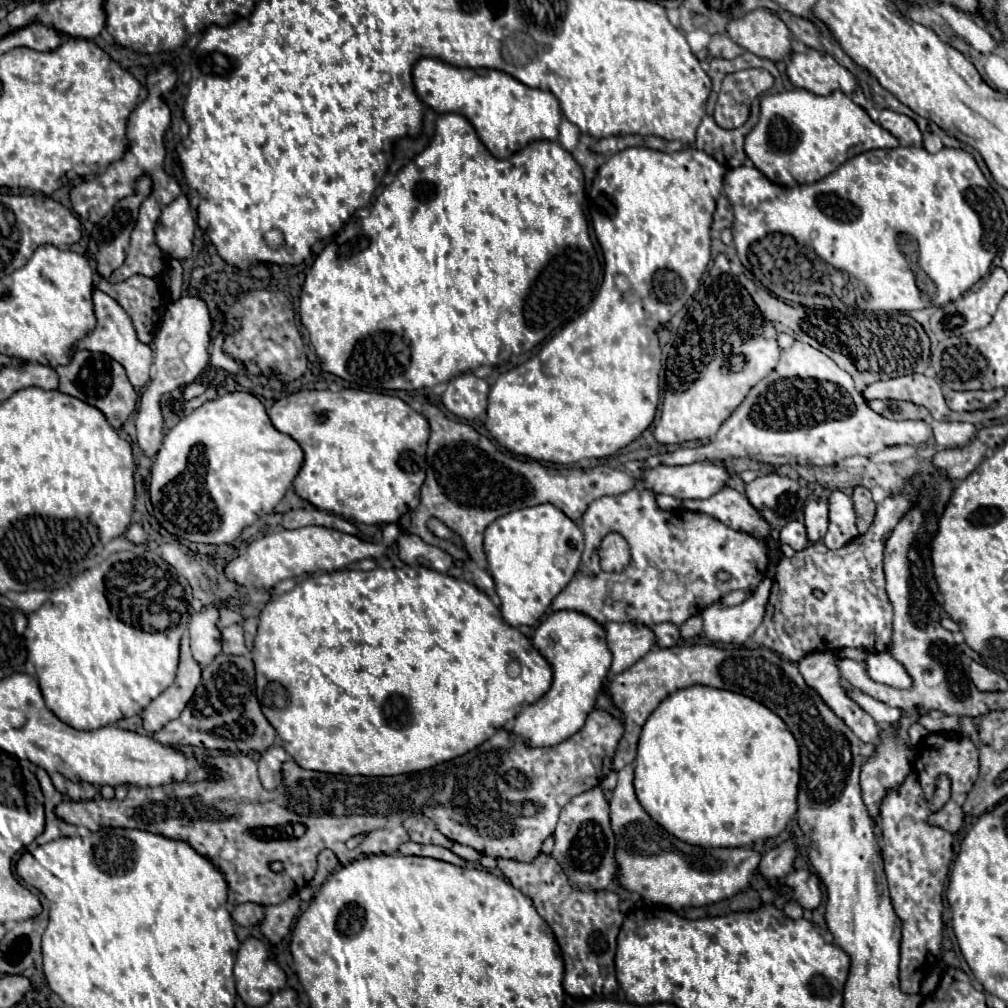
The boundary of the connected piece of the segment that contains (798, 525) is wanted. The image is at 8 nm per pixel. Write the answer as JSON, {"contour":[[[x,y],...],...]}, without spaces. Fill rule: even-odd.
{"contour":[[[790,522],[782,528],[780,532],[780,542],[782,544],[790,544],[794,550],[804,550],[808,546],[808,538],[806,538],[806,528],[802,522]]]}

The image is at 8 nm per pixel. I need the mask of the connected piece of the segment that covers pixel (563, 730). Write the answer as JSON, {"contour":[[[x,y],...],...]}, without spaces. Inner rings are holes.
{"contour":[[[574,610],[552,612],[542,620],[532,644],[550,664],[554,680],[550,690],[514,720],[512,732],[520,734],[528,746],[556,746],[584,726],[610,670],[612,654],[604,640],[604,626]]]}

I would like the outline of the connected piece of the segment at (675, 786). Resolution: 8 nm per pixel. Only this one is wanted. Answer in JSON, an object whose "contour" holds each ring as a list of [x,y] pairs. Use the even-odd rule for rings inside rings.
{"contour":[[[690,686],[690,688],[678,690],[676,694],[670,694],[664,702],[660,702],[660,706],[648,716],[648,722],[644,724],[642,732],[644,734],[640,734],[640,740],[638,740],[638,754],[636,754],[636,768],[634,768],[636,796],[640,804],[644,806],[644,810],[650,814],[650,818],[656,820],[672,836],[680,838],[682,842],[702,846],[702,848],[748,846],[756,840],[778,836],[790,822],[792,814],[796,812],[796,794],[798,794],[798,782],[800,782],[800,750],[792,732],[782,722],[782,718],[778,718],[772,710],[768,710],[760,702],[746,698],[742,694],[728,692],[728,690],[718,690],[708,686]]]}

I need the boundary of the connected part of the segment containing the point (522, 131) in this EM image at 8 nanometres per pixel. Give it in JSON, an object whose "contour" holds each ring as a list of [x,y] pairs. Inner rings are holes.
{"contour":[[[420,58],[412,70],[418,98],[436,112],[454,112],[468,118],[496,158],[508,158],[534,140],[556,140],[562,120],[560,104],[548,90],[524,86],[506,72],[492,68],[456,68],[438,58]]]}

